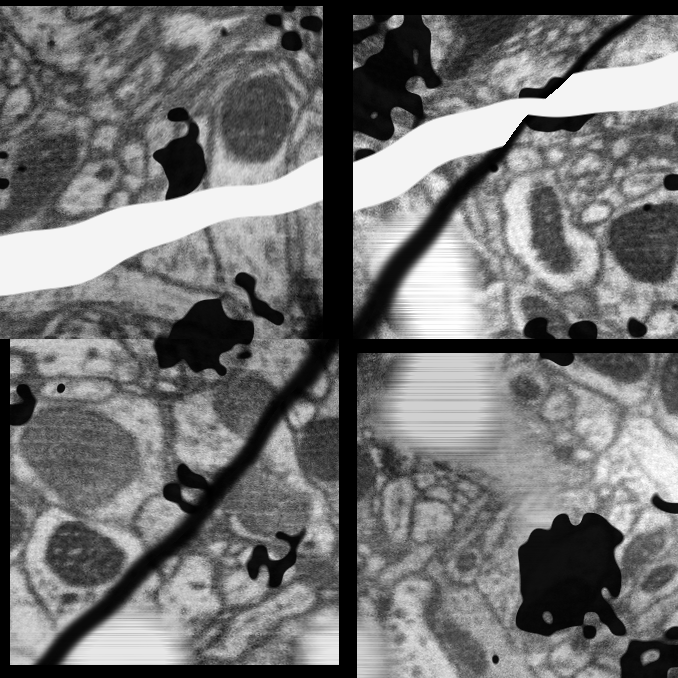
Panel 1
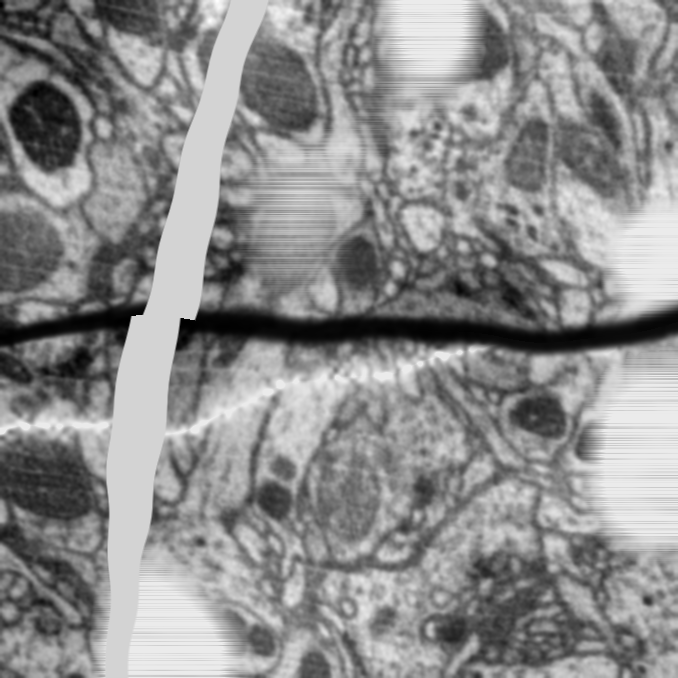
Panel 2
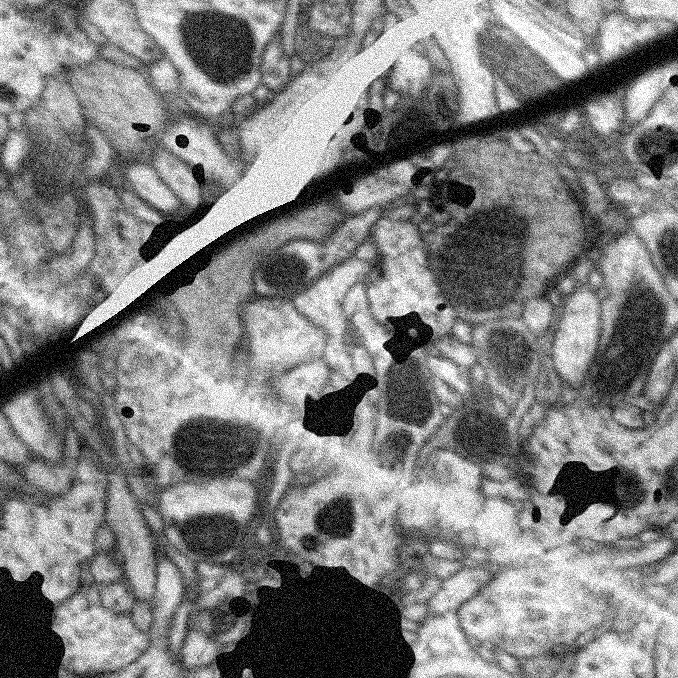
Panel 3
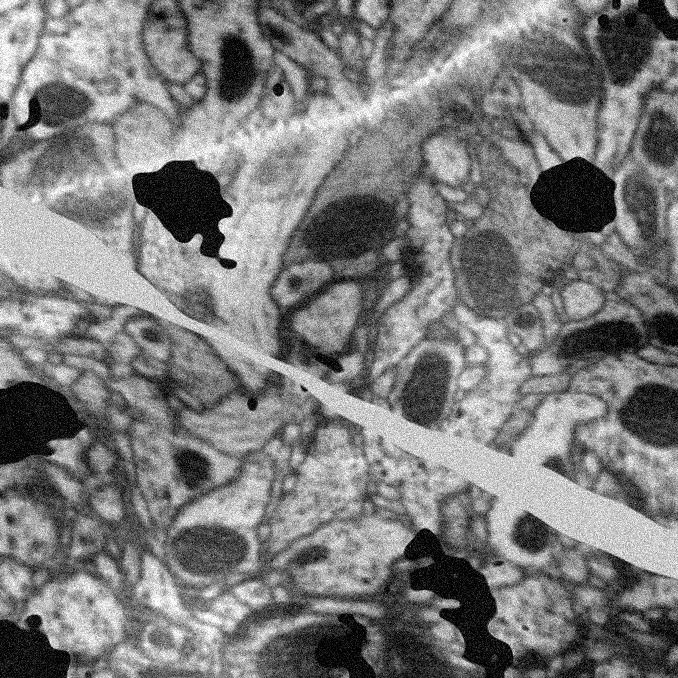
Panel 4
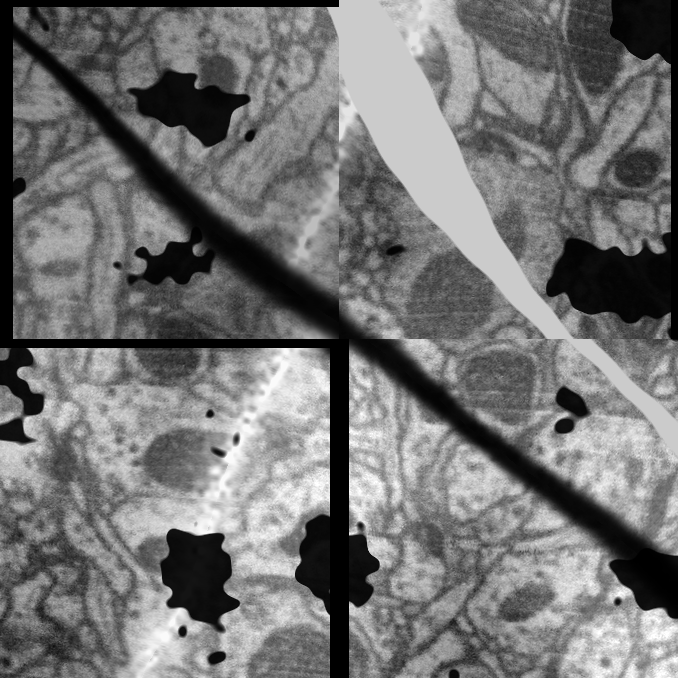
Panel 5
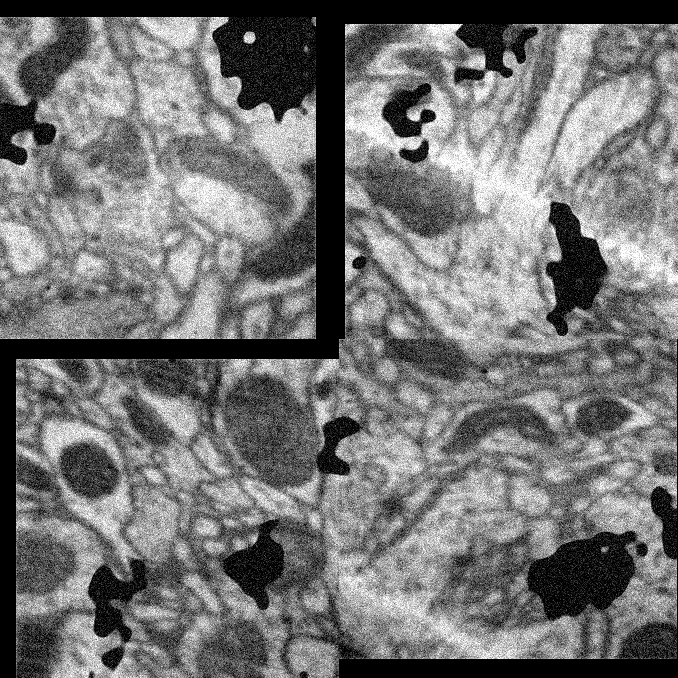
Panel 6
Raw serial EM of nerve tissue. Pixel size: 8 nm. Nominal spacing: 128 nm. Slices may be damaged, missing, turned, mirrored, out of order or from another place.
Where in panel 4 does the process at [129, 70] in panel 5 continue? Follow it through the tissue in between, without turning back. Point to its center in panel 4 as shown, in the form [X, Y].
[167, 38]

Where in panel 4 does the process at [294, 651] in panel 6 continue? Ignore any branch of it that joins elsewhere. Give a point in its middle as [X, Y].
[328, 323]

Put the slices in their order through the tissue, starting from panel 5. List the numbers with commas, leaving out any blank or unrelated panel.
5, 3, 4, 1, 2, 6

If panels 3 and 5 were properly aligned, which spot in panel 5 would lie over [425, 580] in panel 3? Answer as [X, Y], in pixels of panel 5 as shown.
[434, 574]

